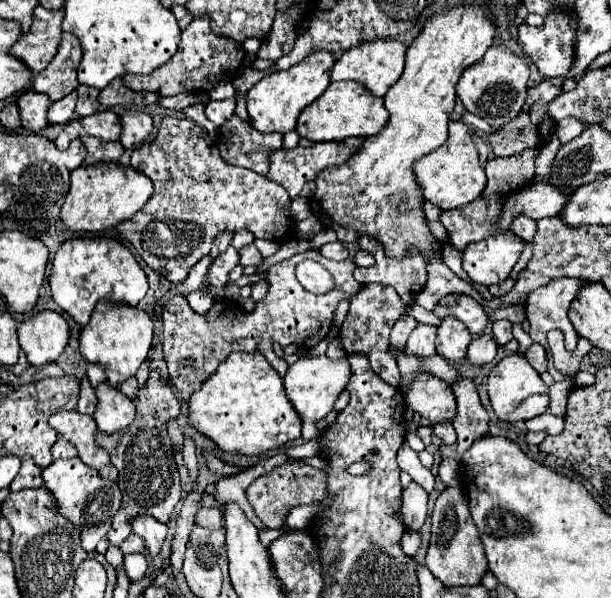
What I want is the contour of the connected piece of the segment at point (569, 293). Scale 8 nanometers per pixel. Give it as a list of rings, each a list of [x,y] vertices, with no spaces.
[[[561,277],[561,279],[553,279],[551,283],[547,283],[545,287],[539,287],[535,289],[529,299],[527,299],[527,305],[525,305],[525,313],[527,313],[527,321],[531,325],[531,339],[535,343],[541,343],[545,349],[547,349],[547,357],[549,357],[549,373],[555,381],[563,381],[563,375],[553,367],[553,361],[551,361],[551,353],[549,353],[549,345],[547,345],[547,333],[551,329],[561,329],[563,335],[565,335],[565,349],[567,351],[573,351],[577,347],[577,333],[575,333],[574,327],[571,324],[569,317],[567,317],[567,311],[569,311],[569,305],[573,303],[573,299],[577,297],[579,289],[583,287],[583,281],[581,279],[569,279],[569,277]]]

